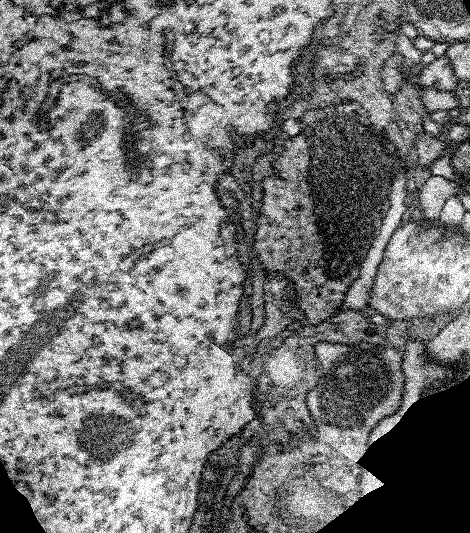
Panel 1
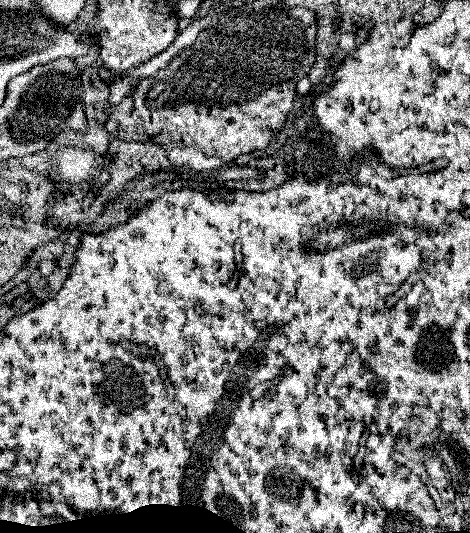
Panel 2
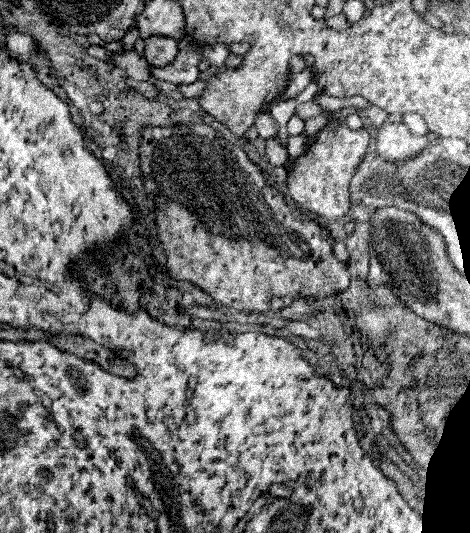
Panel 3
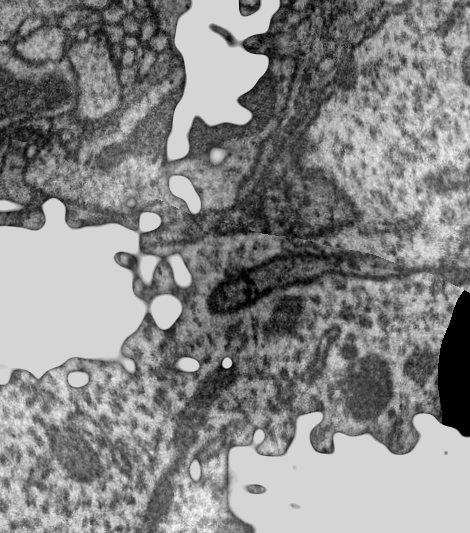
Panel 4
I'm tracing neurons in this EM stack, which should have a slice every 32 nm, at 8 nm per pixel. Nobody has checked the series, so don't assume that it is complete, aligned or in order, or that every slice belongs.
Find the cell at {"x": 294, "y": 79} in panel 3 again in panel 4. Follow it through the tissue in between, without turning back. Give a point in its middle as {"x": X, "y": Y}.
{"x": 140, "y": 0}

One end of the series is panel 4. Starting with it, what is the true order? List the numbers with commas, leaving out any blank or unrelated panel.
4, 3, 2, 1

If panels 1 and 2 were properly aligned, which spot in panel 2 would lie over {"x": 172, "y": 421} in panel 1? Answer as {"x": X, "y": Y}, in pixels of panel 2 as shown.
{"x": 107, "y": 316}

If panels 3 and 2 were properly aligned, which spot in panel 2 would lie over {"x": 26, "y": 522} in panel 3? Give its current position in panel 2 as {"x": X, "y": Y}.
{"x": 389, "y": 440}

